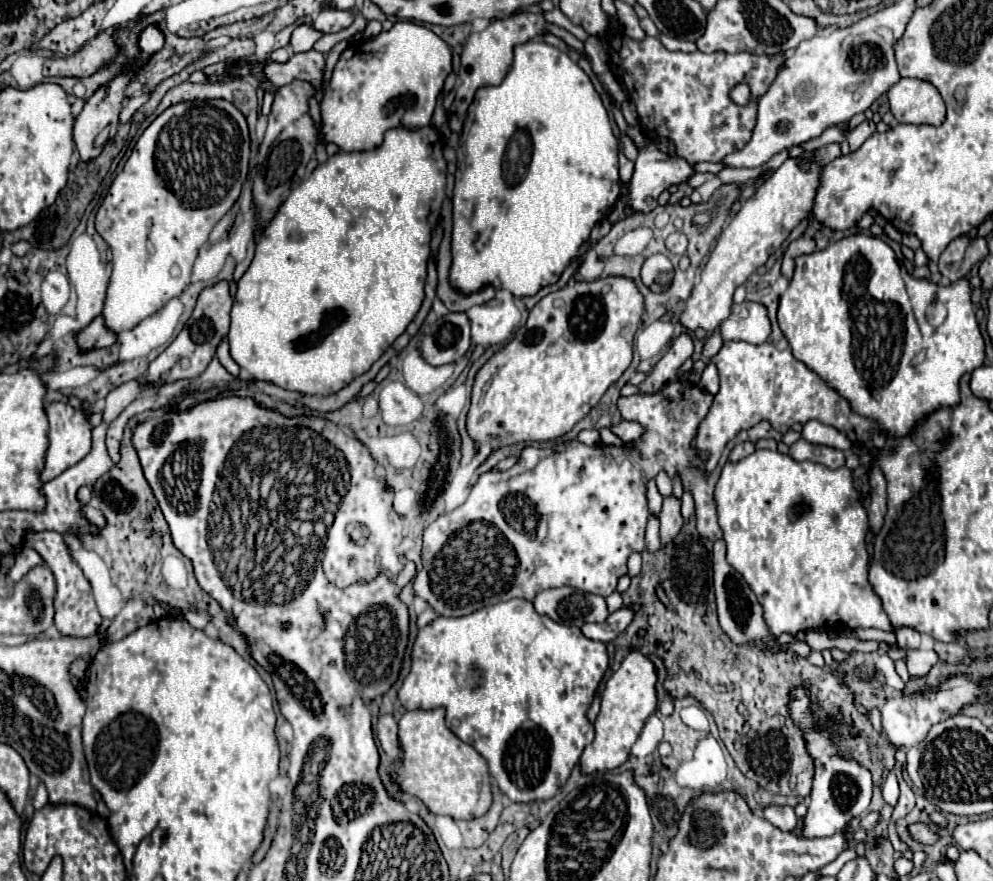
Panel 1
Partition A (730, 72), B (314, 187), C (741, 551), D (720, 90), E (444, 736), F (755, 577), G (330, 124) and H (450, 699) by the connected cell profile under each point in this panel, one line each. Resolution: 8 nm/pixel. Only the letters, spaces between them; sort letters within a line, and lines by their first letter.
A D
B
C F
E
G
H

